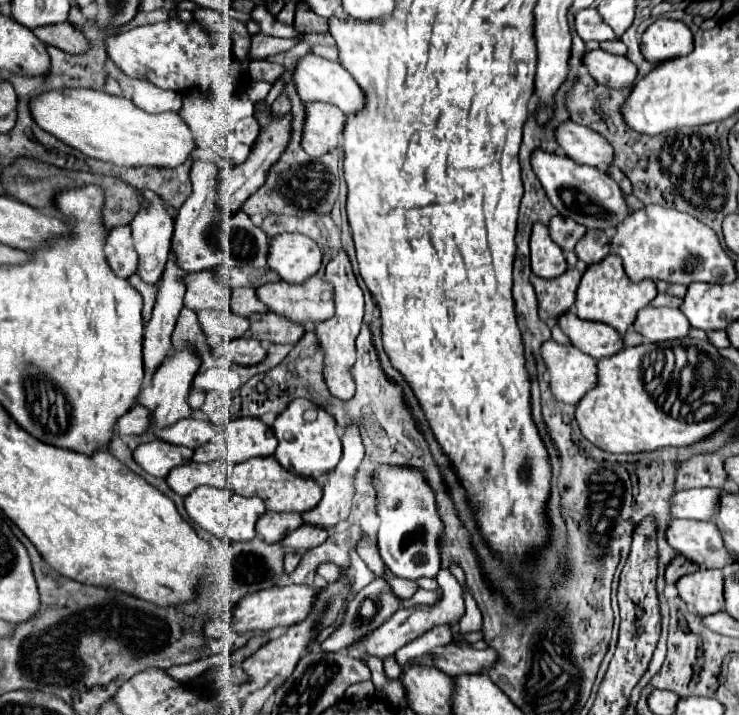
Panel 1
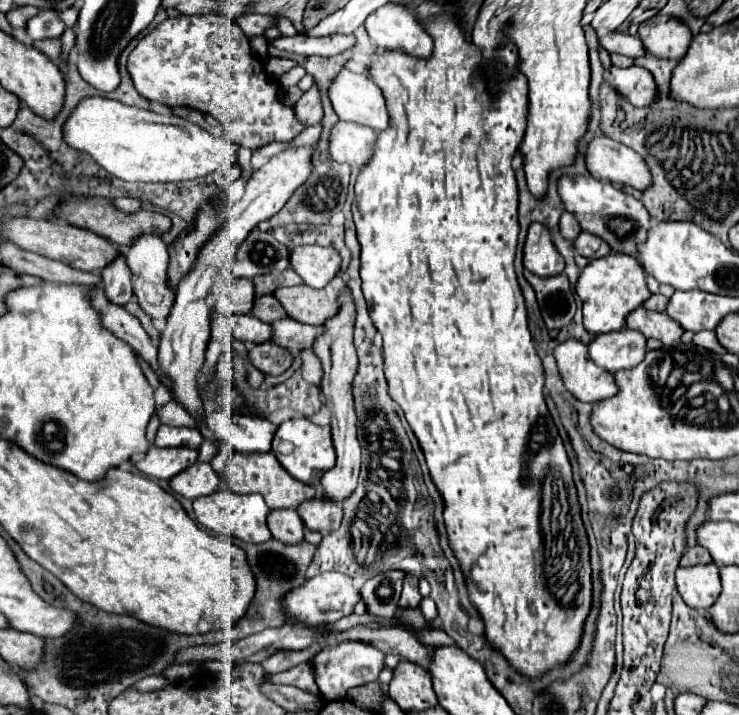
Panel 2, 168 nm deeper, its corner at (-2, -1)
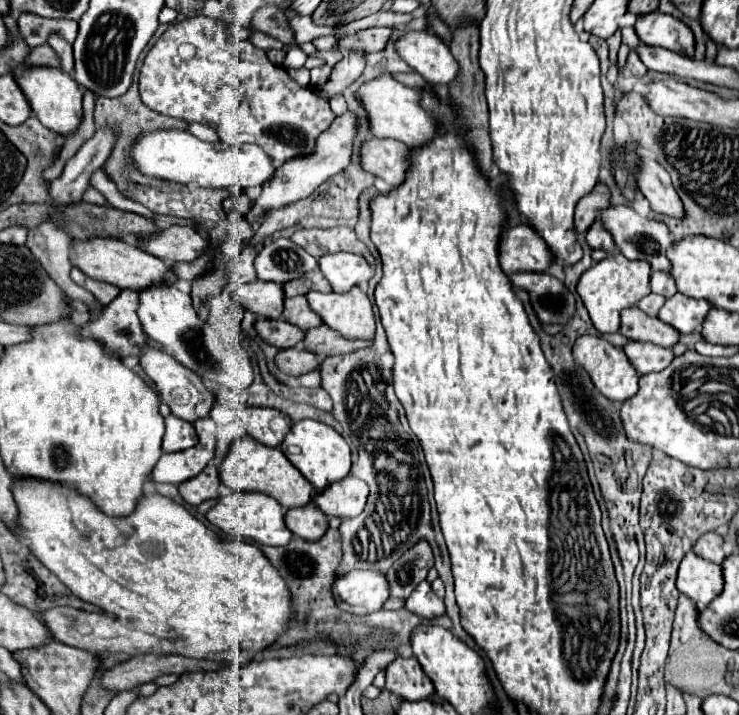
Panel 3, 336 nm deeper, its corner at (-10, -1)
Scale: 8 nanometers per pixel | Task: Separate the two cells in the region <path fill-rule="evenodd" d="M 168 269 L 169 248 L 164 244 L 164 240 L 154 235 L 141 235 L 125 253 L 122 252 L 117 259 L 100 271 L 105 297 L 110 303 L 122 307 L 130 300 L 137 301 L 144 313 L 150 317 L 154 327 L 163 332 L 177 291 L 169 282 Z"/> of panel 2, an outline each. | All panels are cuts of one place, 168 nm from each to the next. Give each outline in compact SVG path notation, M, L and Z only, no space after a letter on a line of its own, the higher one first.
M141 235L125 251L127 267L131 271L133 300L138 302L144 313L150 317L154 327L163 332L166 328L170 310L176 300L177 288L169 282L169 248L164 240L154 235Z
M124 252L100 272L105 297L110 303L125 307L133 300L131 271L127 267Z

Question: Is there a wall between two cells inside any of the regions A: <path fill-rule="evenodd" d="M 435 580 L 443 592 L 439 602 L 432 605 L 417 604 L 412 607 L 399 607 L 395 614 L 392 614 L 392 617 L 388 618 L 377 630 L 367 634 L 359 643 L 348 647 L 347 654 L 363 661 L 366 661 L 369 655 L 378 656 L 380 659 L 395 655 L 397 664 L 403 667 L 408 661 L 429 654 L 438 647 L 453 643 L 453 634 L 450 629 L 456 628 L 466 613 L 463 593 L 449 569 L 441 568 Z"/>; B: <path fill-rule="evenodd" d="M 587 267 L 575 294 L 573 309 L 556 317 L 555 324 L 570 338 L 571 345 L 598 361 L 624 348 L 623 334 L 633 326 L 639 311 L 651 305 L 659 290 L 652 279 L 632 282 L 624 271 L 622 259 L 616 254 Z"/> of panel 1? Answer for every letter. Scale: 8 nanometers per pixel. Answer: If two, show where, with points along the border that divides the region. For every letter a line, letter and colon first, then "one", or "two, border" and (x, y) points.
A: two, border (449, 629), (446, 625), (437, 625), (402, 645), (395, 654)
B: two, border (573, 309), (580, 317), (607, 323), (622, 335)

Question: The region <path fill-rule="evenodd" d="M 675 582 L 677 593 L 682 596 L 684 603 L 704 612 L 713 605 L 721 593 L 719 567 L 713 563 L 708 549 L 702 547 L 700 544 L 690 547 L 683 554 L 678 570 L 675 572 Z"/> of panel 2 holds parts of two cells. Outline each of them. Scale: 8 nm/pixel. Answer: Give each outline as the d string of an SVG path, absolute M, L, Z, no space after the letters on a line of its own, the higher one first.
M697 544L694 547L690 547L683 554L679 566L691 567L691 565L701 565L712 563L712 556L708 552L708 549Z
M715 563L678 566L675 572L677 593L686 605L706 612L721 593L719 567Z

